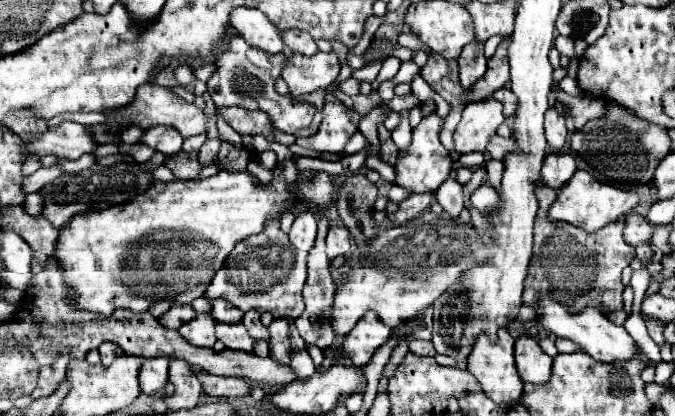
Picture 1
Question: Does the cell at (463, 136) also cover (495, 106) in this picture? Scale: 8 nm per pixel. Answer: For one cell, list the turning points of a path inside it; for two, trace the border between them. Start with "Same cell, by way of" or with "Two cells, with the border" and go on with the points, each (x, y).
Same cell, by way of (478, 121)

